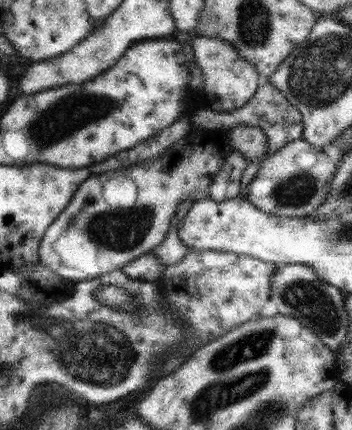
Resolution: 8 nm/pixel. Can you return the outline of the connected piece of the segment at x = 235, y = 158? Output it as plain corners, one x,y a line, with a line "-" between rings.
235,149
230,151
224,159
223,166
213,176
209,186
209,198
215,201
227,201
238,197
247,163
243,152

